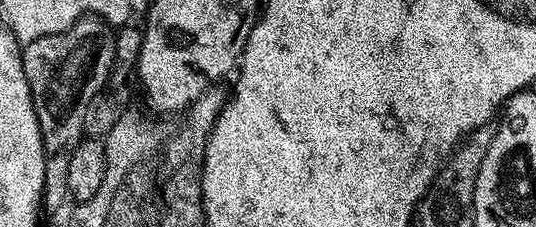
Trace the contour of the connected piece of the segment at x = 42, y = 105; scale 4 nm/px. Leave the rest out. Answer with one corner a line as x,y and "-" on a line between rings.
87,16
76,20
72,28
52,36
40,36
40,40
32,40
22,46
22,63
24,76
28,80
28,88
32,92
32,100
36,108
36,116
42,133
42,143
46,153
44,168
44,192
42,205
48,211
58,210
62,201
68,198
68,163
72,160
72,152
78,147
83,137
84,116
88,108
94,105
94,99
106,88
110,80
110,72
114,69
114,36
115,31
97,16

